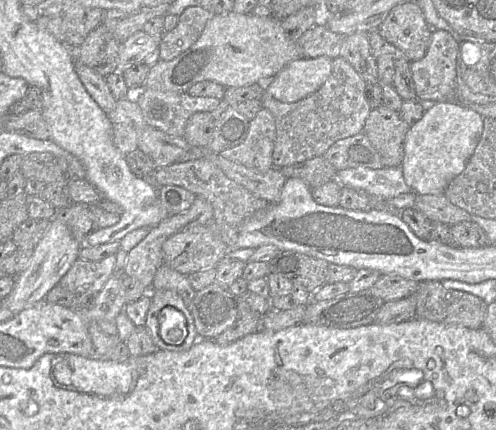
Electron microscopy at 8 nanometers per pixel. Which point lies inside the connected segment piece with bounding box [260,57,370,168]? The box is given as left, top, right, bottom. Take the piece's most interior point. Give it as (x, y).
(305, 129)

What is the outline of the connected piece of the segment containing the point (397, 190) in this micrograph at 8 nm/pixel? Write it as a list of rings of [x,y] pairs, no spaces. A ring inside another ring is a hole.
[[[401,165],[382,169],[364,167],[344,169],[337,172],[336,179],[342,186],[365,192],[386,205],[386,200],[412,192],[404,180]]]

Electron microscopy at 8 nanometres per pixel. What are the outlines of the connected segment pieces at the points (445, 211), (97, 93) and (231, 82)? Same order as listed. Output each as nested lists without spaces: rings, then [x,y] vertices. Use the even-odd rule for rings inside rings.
[[[416,195],[414,208],[422,212],[433,223],[454,225],[469,221],[473,214],[452,204],[444,195]]]
[[[74,58],[74,69],[89,95],[108,115],[115,108],[117,99],[107,86],[105,77],[76,58]]]
[[[230,11],[213,15],[206,23],[200,37],[186,51],[170,61],[159,60],[150,66],[143,88],[161,91],[187,92],[201,81],[213,81],[227,87],[243,87],[257,83],[264,77],[275,76],[290,62],[301,58],[296,41],[291,40],[280,25],[281,19],[261,17],[253,14],[239,14]]]

